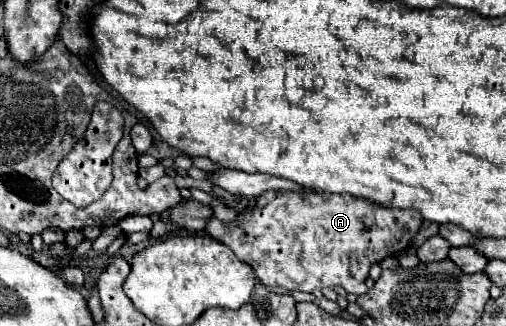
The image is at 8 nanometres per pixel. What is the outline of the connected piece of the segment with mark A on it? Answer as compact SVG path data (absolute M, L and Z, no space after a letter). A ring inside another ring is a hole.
M266 191L264 195L260 195L258 197L258 203L256 203L256 207L254 207L254 211L248 211L248 213L244 213L244 215L238 215L232 223L222 223L222 221L218 221L216 217L212 217L210 221L208 221L208 235L210 237L214 237L216 241L222 241L222 243L226 243L236 255L238 255L238 259L242 259L242 261L246 261L246 263L250 263L252 267L254 267L254 273L256 273L256 277L260 279L260 283L264 283L266 287L270 287L270 289L282 289L282 291L286 291L286 293L290 293L290 291L304 291L304 293L312 293L312 291L316 291L316 289L324 289L324 287L344 287L348 293L352 293L352 295L364 295L366 291L368 291L368 287L364 285L364 281L368 279L368 271L370 271L370 267L372 267L372 263L380 263L382 259L386 259L386 257L390 257L390 255L398 255L400 251L404 251L406 247L410 247L410 243L412 243L412 239L414 239L414 235L418 233L418 229L420 229L420 225L422 225L422 215L418 213L418 211L414 211L414 209L398 209L398 211L394 211L394 209L386 209L386 207L378 207L376 203L370 203L368 199L358 199L358 197L354 197L354 195L334 195L334 193L318 193L318 191Z

